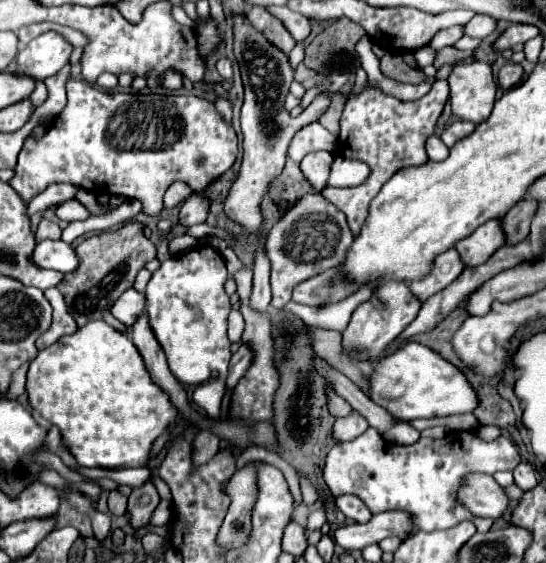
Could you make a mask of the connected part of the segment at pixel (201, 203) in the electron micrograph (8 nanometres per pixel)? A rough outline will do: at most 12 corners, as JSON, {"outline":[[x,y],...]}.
{"outline":[[193,193],[179,211],[183,227],[205,223],[209,201]]}

